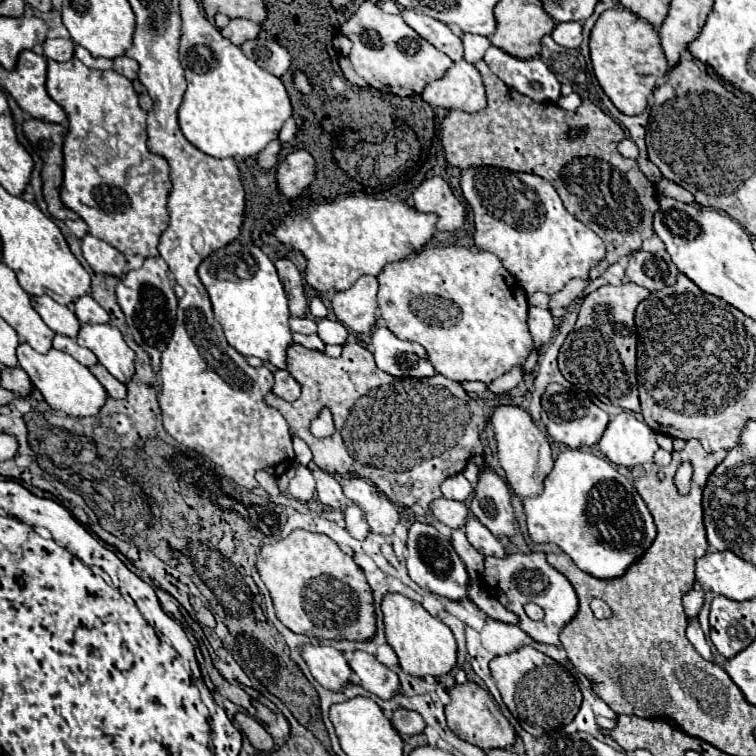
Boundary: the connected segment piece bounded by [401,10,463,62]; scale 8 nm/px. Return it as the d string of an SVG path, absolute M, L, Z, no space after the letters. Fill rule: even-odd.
M403 10L403 20L421 36L425 38L429 44L433 44L437 50L445 52L453 62L463 58L463 44L461 38L455 36L449 26L445 26L443 22L427 16L427 14L417 14L413 10Z

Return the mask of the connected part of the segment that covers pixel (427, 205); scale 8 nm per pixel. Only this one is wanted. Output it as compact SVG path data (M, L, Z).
M433 176L413 192L415 208L421 212L439 214L437 230L457 230L465 222L465 206L453 194L453 188L445 178Z

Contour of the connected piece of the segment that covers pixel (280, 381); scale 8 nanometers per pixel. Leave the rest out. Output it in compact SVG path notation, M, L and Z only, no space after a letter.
M277 370L277 372L275 372L273 394L281 396L283 400L293 402L293 398L297 398L297 396L301 394L301 388L299 388L299 382L297 382L287 370Z

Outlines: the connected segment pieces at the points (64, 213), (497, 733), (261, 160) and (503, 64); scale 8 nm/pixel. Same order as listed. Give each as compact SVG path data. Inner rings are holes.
M31 118L23 124L23 132L43 160L43 196L49 206L49 214L57 220L77 220L79 216L71 212L59 196L59 188L63 184L63 136L67 134L67 128Z
M467 682L463 686L455 684L449 690L449 696L451 696L451 704L445 706L447 724L461 740L473 746L479 746L485 752L493 748L511 748L515 744L515 730L511 728L507 718L501 714L495 698L487 690L483 690L479 684L475 682Z
M273 140L271 144L267 144L267 148L263 152L257 154L257 164L263 168L275 168L277 166L277 156L279 156L281 144L279 140Z
M489 46L483 60L487 62L487 66L497 78L501 78L509 88L517 90L519 94L529 96L531 100L555 104L561 96L559 80L543 64L539 56L523 60L523 58L511 56L503 48Z

